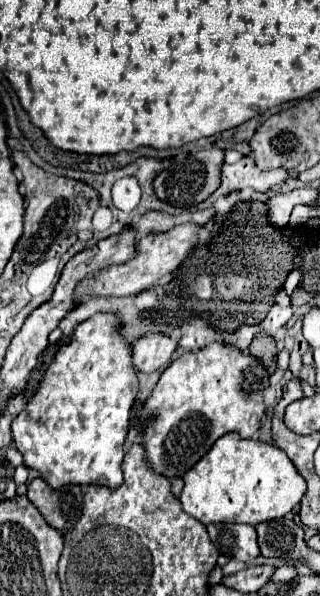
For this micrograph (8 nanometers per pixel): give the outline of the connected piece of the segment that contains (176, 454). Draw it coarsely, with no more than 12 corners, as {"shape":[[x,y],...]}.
{"shape":[[219,342],[179,356],[143,404],[147,464],[183,478],[251,438],[269,374]]}

